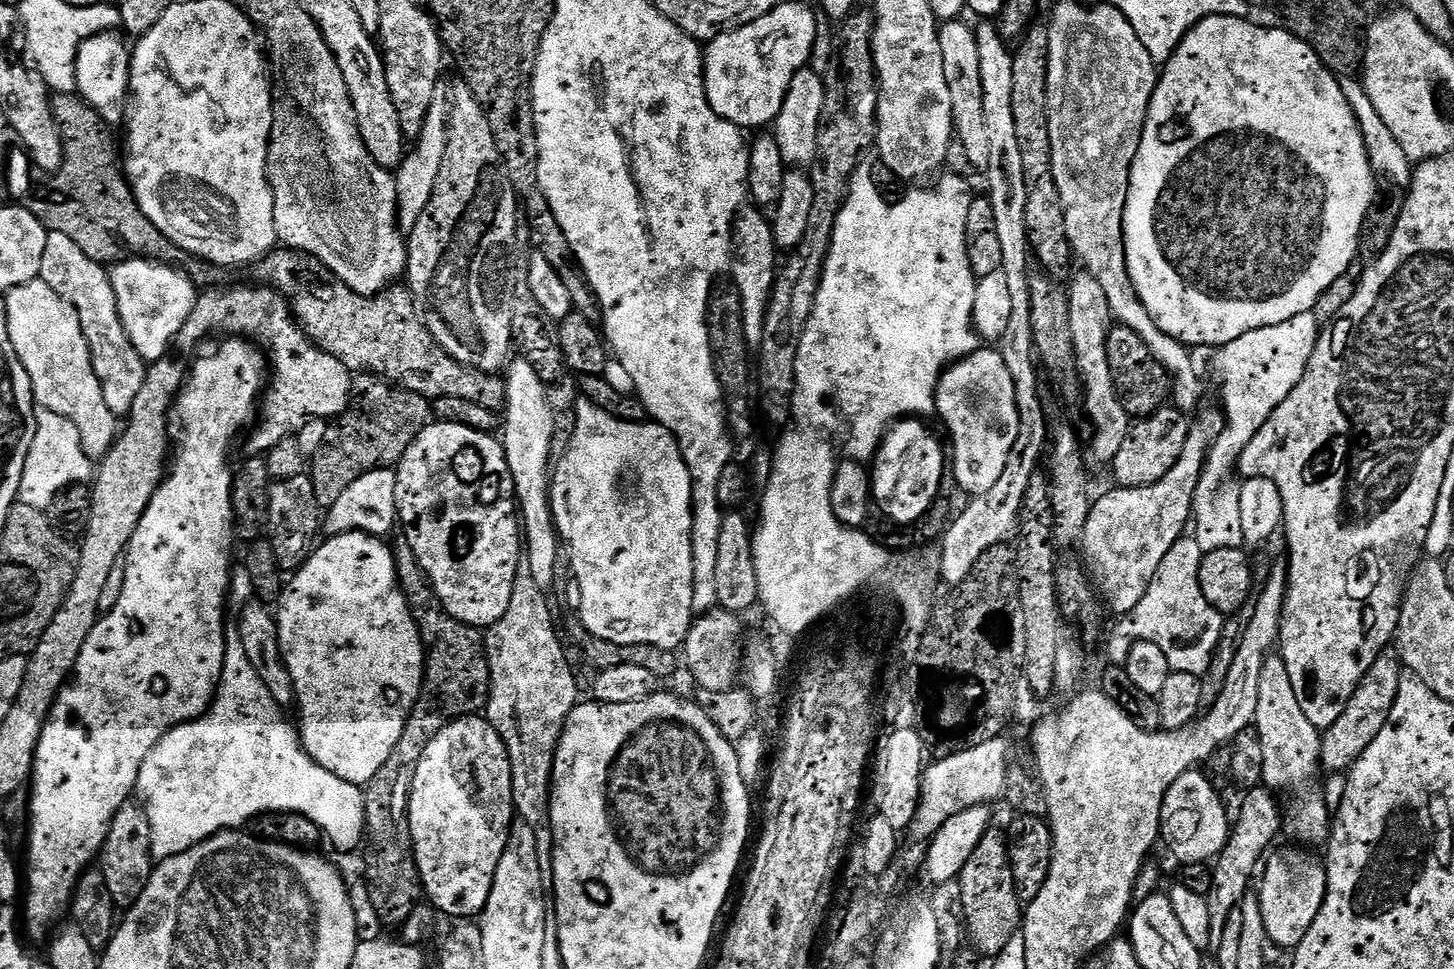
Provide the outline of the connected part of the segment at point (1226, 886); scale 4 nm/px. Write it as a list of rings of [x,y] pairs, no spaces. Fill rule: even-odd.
[[[1263,786],[1253,788],[1245,791],[1243,796],[1240,817],[1237,820],[1235,817],[1226,846],[1214,861],[1216,869],[1211,869],[1210,872],[1212,892],[1206,899],[1210,906],[1212,938],[1216,942],[1224,937],[1224,927],[1230,923],[1231,916],[1228,915],[1235,910],[1236,903],[1247,894],[1248,883],[1256,872],[1256,863],[1260,864],[1265,859],[1266,853],[1273,847],[1271,844],[1275,842],[1276,835],[1279,837],[1282,832],[1282,808],[1281,805],[1276,805],[1277,797],[1269,789]]]

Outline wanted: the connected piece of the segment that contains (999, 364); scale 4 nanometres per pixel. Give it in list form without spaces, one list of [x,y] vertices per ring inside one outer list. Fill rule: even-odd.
[[[984,346],[945,368],[940,377],[940,385],[936,388],[935,415],[944,419],[948,436],[952,439],[950,472],[956,475],[957,486],[968,492],[969,497],[981,496],[986,494],[986,490],[994,490],[998,477],[1006,467],[1006,458],[1010,458],[1010,450],[1014,450],[1014,438],[1018,438],[1018,406],[1014,402],[1014,382],[1010,379],[1010,370],[1006,370],[1006,362],[1002,362],[1000,351],[992,346]]]

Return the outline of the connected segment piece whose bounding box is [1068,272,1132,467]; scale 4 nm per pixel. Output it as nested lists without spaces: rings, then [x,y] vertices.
[[[1080,272],[1068,284],[1068,305],[1070,306],[1070,330],[1074,339],[1076,368],[1084,391],[1082,405],[1093,424],[1092,442],[1085,449],[1085,461],[1089,467],[1111,465],[1118,454],[1119,447],[1125,441],[1132,425],[1132,418],[1121,405],[1117,396],[1116,384],[1110,374],[1109,359],[1106,357],[1106,342],[1114,326],[1112,311],[1099,285],[1092,275]]]

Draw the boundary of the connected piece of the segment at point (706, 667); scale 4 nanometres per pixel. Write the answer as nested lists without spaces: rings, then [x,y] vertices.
[[[717,606],[712,611],[703,613],[693,623],[682,645],[682,660],[683,663],[684,660],[688,663],[688,672],[696,679],[696,688],[726,692],[737,683],[742,672],[742,653],[746,643],[740,620],[741,617],[737,613],[727,612]]]

